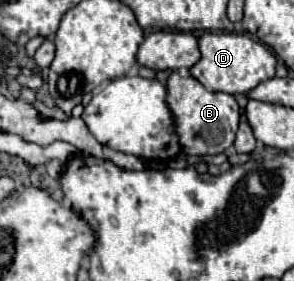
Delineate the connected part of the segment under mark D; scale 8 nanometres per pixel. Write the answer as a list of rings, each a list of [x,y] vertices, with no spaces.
[[[235,32],[204,33],[198,39],[198,47],[202,57],[190,69],[190,73],[210,91],[222,91],[230,95],[250,93],[256,85],[276,75],[274,53],[270,53],[266,45],[262,45],[260,41],[254,41],[250,35]]]

